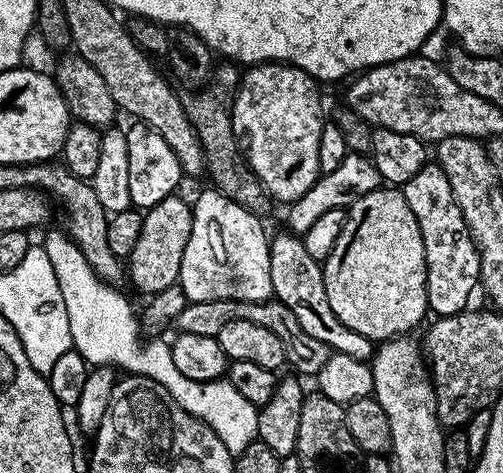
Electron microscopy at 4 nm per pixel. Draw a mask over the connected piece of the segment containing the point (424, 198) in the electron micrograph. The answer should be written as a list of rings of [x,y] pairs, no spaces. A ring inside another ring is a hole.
[[[424,165],[408,183],[401,187],[413,217],[421,229],[421,241],[425,245],[427,262],[427,305],[436,316],[458,315],[468,310],[471,294],[479,281],[479,251],[471,240],[465,217],[453,197],[449,177],[438,165]],[[436,311],[436,312],[435,312]]]

